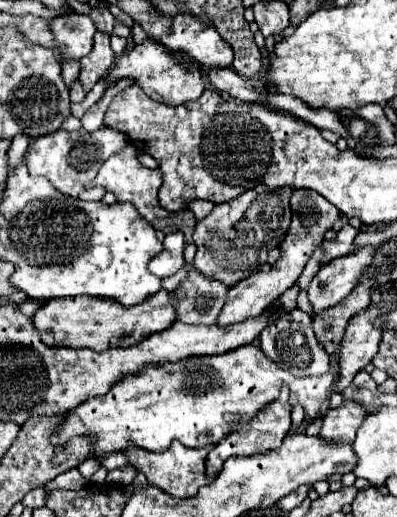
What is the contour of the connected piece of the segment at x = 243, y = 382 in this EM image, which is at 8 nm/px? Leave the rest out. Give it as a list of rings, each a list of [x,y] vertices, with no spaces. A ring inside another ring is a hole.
[[[253,343],[215,357],[187,357],[179,363],[151,365],[143,371],[137,371],[135,375],[127,375],[121,379],[121,383],[115,383],[107,395],[87,399],[87,403],[81,403],[79,407],[75,407],[75,411],[67,413],[67,423],[53,437],[53,443],[65,443],[75,435],[89,435],[95,439],[97,457],[109,451],[121,451],[129,443],[149,451],[167,451],[167,447],[175,439],[181,441],[185,447],[203,447],[207,443],[215,445],[237,429],[235,423],[223,421],[223,415],[231,413],[231,415],[239,415],[241,421],[245,423],[251,421],[251,417],[255,417],[257,411],[261,411],[263,407],[267,407],[277,399],[283,383],[289,387],[291,405],[301,405],[309,419],[319,417],[333,389],[333,381],[335,379],[331,373],[323,373],[319,377],[293,377],[291,373],[279,369],[271,359],[267,359],[263,351]]]

